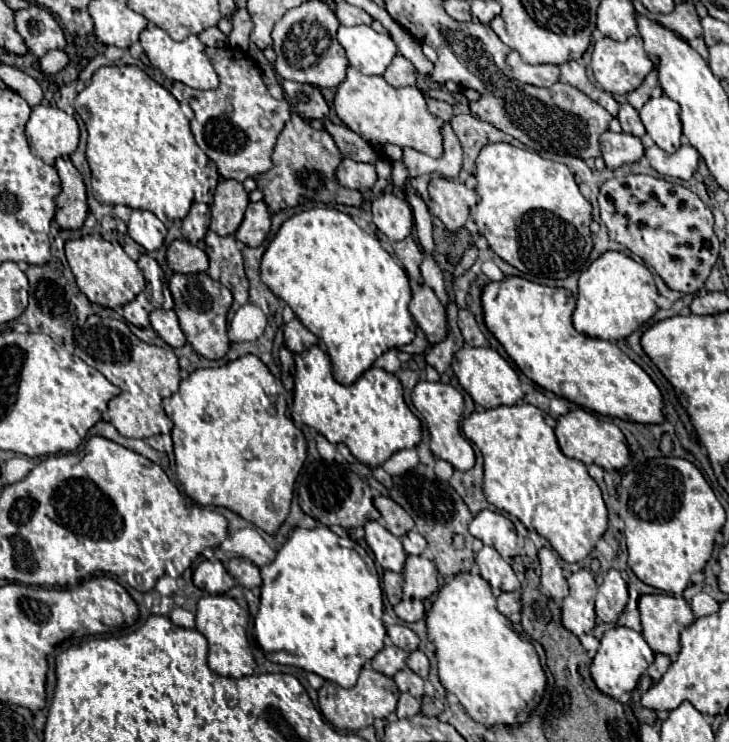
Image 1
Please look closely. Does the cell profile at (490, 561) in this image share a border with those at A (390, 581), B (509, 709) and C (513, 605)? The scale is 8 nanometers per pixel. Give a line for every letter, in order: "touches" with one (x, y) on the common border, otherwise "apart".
A: apart
B: touches (488, 583)
C: touches (508, 591)

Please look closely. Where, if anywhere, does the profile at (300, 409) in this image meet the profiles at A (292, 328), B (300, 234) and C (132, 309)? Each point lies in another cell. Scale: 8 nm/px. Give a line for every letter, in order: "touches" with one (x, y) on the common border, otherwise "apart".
A: touches (307, 349)
B: touches (332, 372)
C: apart

